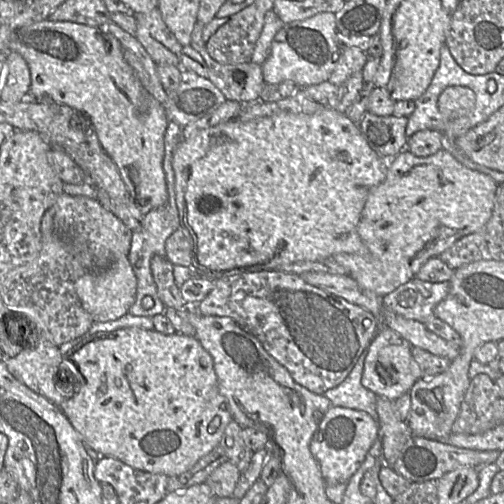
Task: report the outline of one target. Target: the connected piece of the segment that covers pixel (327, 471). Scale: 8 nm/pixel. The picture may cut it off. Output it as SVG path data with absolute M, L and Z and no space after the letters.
M332 405L321 418L309 446L319 464L326 485L348 482L365 460L378 436L378 422L369 414Z

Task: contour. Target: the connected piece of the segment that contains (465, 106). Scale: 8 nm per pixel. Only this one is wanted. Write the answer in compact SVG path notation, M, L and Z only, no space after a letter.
M449 86L438 98L438 108L449 120L458 119L472 112L476 95L466 86Z

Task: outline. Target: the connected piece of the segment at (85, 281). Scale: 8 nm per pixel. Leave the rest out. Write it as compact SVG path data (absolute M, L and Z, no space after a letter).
M121 257L103 270L81 276L75 282L75 290L83 308L92 316L94 322L104 323L128 314L135 302L137 278L127 257Z

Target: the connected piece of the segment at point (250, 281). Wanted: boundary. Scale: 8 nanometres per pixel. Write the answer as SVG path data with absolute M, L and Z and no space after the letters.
M280 270L249 271L217 276L209 294L196 305L201 315L233 319L256 337L267 353L285 367L294 381L315 394L340 385L350 374L379 331L379 319L365 308L306 283L300 275Z

